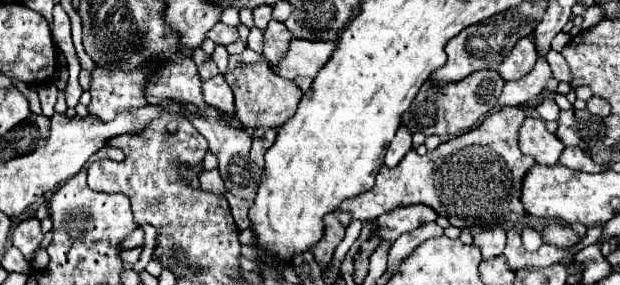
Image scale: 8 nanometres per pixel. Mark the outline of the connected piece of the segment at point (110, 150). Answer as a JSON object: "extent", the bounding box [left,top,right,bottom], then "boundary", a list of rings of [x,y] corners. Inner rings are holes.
{"extent":[93,146,125,162],"boundary":[[[107,146],[107,148],[99,150],[99,154],[95,154],[93,158],[95,158],[95,160],[101,160],[101,158],[109,158],[109,160],[121,162],[121,160],[125,158],[125,154],[123,154],[123,150],[117,150],[115,146]]]}

